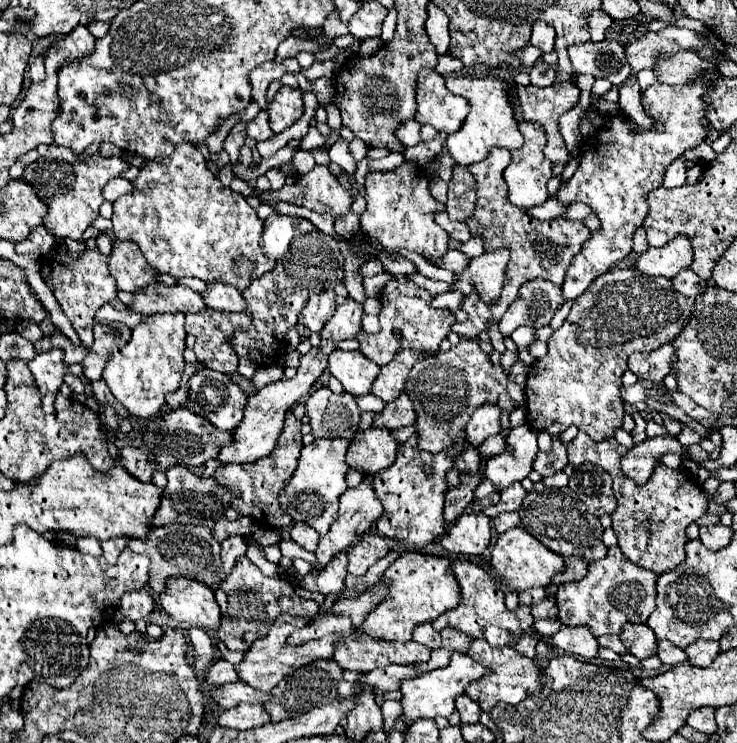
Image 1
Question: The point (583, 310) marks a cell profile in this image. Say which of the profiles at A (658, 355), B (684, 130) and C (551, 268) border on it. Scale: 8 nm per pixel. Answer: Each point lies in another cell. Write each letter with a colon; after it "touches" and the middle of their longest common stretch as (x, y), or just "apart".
A: touches (645, 352)
B: touches (593, 280)
C: apart

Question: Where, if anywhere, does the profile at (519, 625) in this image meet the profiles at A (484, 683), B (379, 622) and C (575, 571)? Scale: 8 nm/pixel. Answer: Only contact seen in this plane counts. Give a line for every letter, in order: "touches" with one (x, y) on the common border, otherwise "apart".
A: touches (489, 643)
B: touches (460, 593)
C: apart

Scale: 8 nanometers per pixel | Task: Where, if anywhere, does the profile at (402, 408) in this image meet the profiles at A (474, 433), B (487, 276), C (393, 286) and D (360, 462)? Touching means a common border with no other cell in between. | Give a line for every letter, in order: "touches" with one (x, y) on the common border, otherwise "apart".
A: apart
B: apart
C: apart
D: touches (384, 426)

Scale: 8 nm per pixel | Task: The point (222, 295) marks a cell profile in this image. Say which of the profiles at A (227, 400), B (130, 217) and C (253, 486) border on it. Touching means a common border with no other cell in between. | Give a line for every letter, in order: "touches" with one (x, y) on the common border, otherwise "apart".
A: apart
B: touches (227, 284)
C: apart

